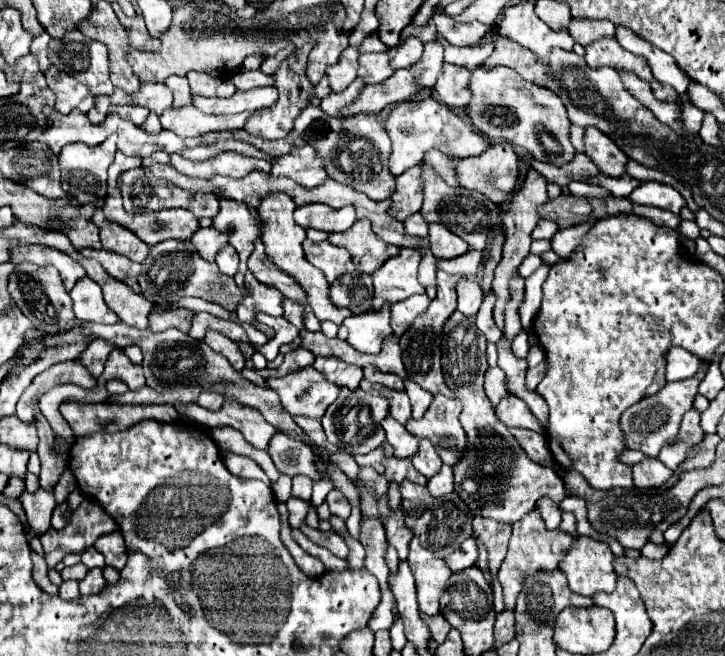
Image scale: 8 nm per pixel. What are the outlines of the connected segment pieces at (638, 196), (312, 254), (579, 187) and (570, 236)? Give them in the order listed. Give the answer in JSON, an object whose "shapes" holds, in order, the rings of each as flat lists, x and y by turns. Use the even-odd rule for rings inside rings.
{"shapes":[[[643,183,635,189,635,193,631,193,629,199,635,203,641,203,641,205,667,209,675,215,679,215,679,211,687,205,683,195,665,183]],[[305,241,303,243,305,249,305,257,311,265,315,265,317,269,321,269,327,277,329,283,333,283,337,277,345,275,345,273,353,273,355,265,349,257,349,251,329,245,329,241,321,241,321,243,313,243,313,241]],[[571,181,569,191,577,197,607,197,609,195,605,189,595,187,595,185,587,185,583,181]],[[587,221,585,225,573,225,573,227,569,227,569,229,559,229,559,231,553,235,553,239,551,239,551,249,553,249,561,259,569,257,569,255,579,247,583,235,585,235,595,223,597,223,597,221]]]}

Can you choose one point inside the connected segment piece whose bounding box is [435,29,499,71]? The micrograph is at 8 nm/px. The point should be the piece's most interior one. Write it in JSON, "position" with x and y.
{"position":[465,56]}

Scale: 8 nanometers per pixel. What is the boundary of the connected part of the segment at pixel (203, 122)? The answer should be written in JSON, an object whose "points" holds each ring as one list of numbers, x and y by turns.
{"points":[[193,105,175,109,169,107,165,113,159,115,159,121,163,129,173,131,179,137,199,137,209,131,231,131,243,127,249,113,241,115,205,115,199,109,193,109]]}

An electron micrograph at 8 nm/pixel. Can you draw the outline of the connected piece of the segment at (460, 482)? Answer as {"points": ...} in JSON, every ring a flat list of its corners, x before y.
{"points":[[455,311,453,317,449,317,449,321,445,323,441,349,445,383,463,403,461,423,469,437,465,457,453,469,455,491,469,505,469,509,473,509,473,515,481,513,483,517,491,517,495,521,513,523,519,521,525,513,529,513,529,509,533,509,539,497,563,501,565,485,556,485,563,482,563,479,552,468,535,462,534,465,529,465,529,457,525,457,525,451,517,445,511,431,493,413,491,401,483,389,485,371,489,369,485,353,487,341,485,335,475,327,473,317,465,317,463,313]]}

